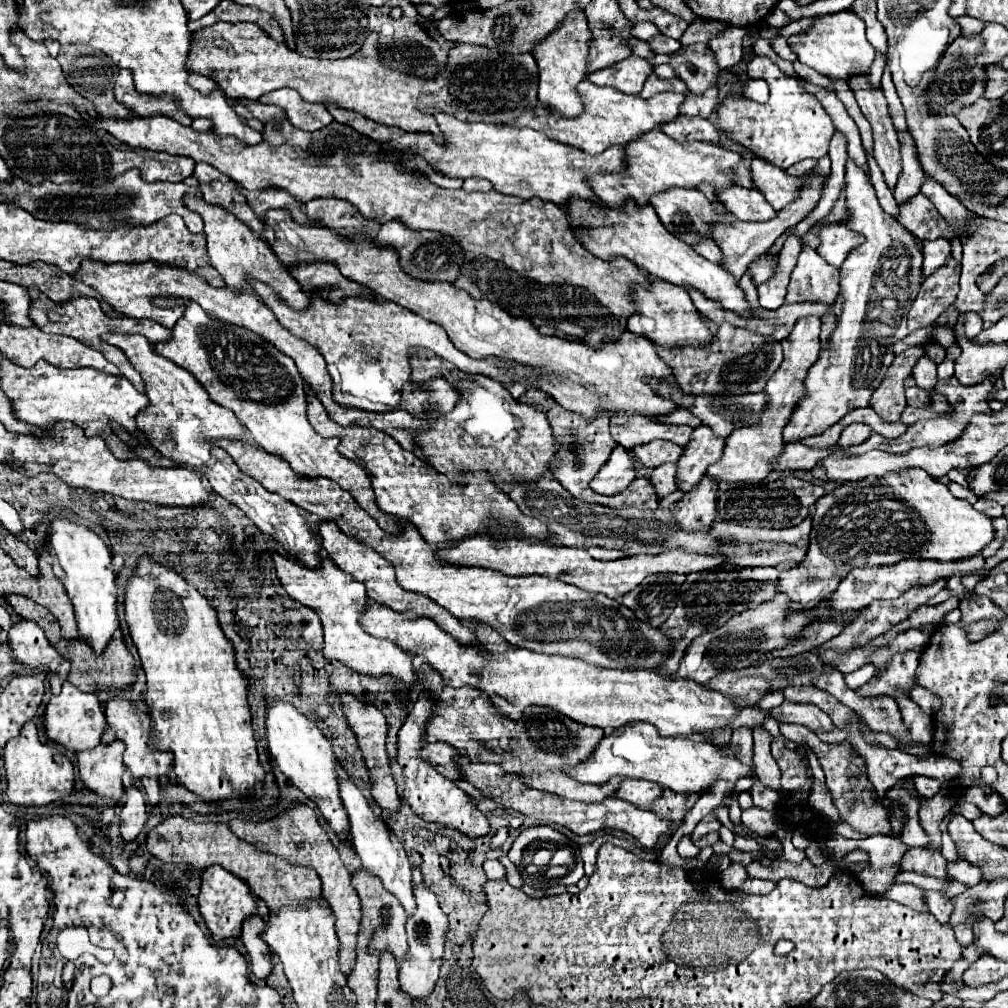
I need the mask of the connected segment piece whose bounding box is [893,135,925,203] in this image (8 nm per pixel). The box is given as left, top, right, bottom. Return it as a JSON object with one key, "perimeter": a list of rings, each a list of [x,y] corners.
{"perimeter":[[[901,135],[901,159],[903,159],[903,173],[899,177],[899,183],[893,191],[895,201],[903,203],[909,201],[911,197],[915,197],[915,193],[919,193],[919,187],[925,179],[921,165],[915,161],[915,147],[913,147],[913,139],[909,135]]]}

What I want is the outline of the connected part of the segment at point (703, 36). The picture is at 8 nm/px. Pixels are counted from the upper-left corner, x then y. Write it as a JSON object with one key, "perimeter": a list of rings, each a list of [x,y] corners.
{"perimeter":[[[697,21],[693,25],[687,27],[687,31],[683,33],[683,37],[679,39],[681,45],[689,45],[689,43],[707,43],[711,37],[721,35],[725,31],[723,23],[717,21]]]}

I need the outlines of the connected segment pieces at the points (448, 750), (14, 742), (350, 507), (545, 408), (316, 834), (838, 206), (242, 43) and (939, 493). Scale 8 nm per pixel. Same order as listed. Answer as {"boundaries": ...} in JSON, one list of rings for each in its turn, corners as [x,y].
{"boundaries":[[[[427,743],[421,749],[421,759],[429,761],[429,765],[447,765],[453,763],[453,759],[459,755],[459,751],[447,743]]],[[[27,721],[19,737],[7,741],[3,749],[5,771],[7,771],[7,797],[13,805],[23,807],[43,807],[55,803],[73,791],[73,763],[59,753],[55,747],[49,747],[39,741],[37,727],[33,721]]],[[[215,439],[211,443],[225,449],[233,457],[237,467],[245,475],[249,475],[255,481],[259,481],[261,485],[265,485],[267,491],[281,495],[283,499],[295,503],[297,507],[301,507],[309,513],[319,515],[325,521],[335,521],[343,533],[349,533],[355,539],[359,539],[361,543],[375,549],[381,557],[391,561],[391,565],[395,567],[395,573],[397,573],[397,583],[405,591],[427,595],[431,601],[435,601],[437,605],[447,609],[459,621],[477,621],[477,623],[491,625],[511,645],[519,645],[519,647],[531,649],[535,653],[553,653],[553,655],[577,657],[577,659],[583,659],[587,663],[611,667],[611,669],[653,669],[661,661],[665,661],[669,655],[669,639],[665,637],[665,633],[661,629],[653,629],[647,623],[641,623],[639,619],[635,619],[631,609],[627,609],[625,605],[621,605],[615,599],[609,599],[607,595],[589,593],[589,591],[577,589],[573,585],[567,585],[563,581],[555,581],[555,579],[541,577],[541,575],[511,577],[511,575],[483,569],[483,567],[455,567],[455,565],[439,559],[437,557],[439,547],[427,545],[427,541],[423,541],[423,537],[419,537],[419,531],[409,521],[395,519],[401,525],[401,533],[399,535],[385,533],[377,525],[377,521],[369,513],[365,513],[359,507],[359,503],[345,489],[335,485],[331,479],[299,477],[293,469],[289,469],[289,465],[283,461],[283,457],[275,457],[275,455],[267,453],[265,449],[261,449],[255,443],[243,443],[243,441],[231,441],[231,439]]],[[[527,389],[521,397],[519,403],[529,403],[535,409],[543,411],[549,419],[549,425],[553,429],[553,437],[559,441],[559,445],[565,449],[575,449],[577,455],[577,493],[575,497],[587,503],[597,503],[597,505],[605,505],[605,507],[613,507],[613,509],[621,509],[621,507],[637,507],[637,509],[655,509],[657,507],[657,495],[655,489],[651,485],[651,481],[641,485],[641,491],[637,493],[637,499],[625,499],[627,495],[619,493],[619,495],[611,495],[611,497],[603,497],[599,493],[593,493],[589,487],[589,481],[595,477],[595,473],[599,473],[599,469],[607,463],[607,457],[611,455],[611,451],[615,449],[615,441],[609,433],[609,417],[607,413],[603,413],[603,417],[595,417],[595,421],[585,421],[585,417],[579,417],[579,413],[571,413],[565,411],[559,403],[553,401],[553,397],[547,397],[547,393],[539,391],[539,389]]],[[[295,805],[293,809],[285,811],[277,819],[263,821],[263,823],[249,823],[249,821],[241,821],[241,819],[233,819],[231,831],[239,839],[255,845],[259,851],[283,857],[291,865],[315,869],[315,873],[319,875],[319,879],[323,883],[323,897],[329,901],[333,917],[335,917],[337,937],[341,941],[339,963],[341,963],[341,971],[347,977],[347,973],[351,973],[351,969],[355,967],[355,957],[357,957],[355,949],[357,949],[357,933],[359,933],[359,923],[361,923],[361,907],[359,907],[357,891],[351,887],[351,875],[345,869],[337,849],[329,841],[327,833],[319,825],[315,811],[309,809],[307,805]]],[[[841,193],[841,195],[839,195],[839,199],[837,199],[837,203],[833,205],[831,213],[829,213],[827,217],[823,217],[821,221],[831,221],[831,225],[835,225],[835,223],[843,223],[843,217],[847,217],[847,207],[845,207],[843,193]]],[[[215,23],[211,27],[199,29],[191,33],[191,57],[187,57],[187,67],[193,73],[207,75],[219,83],[223,93],[227,97],[235,99],[259,99],[261,95],[281,89],[281,87],[291,87],[299,91],[299,95],[309,101],[309,103],[337,103],[343,109],[357,111],[365,115],[367,119],[383,125],[395,125],[403,131],[431,131],[435,139],[441,143],[443,135],[439,133],[439,127],[435,123],[435,117],[429,113],[421,113],[421,109],[435,109],[441,113],[449,113],[457,117],[459,121],[467,123],[507,123],[517,119],[527,105],[537,101],[537,63],[531,53],[519,53],[519,55],[509,55],[509,53],[499,53],[495,49],[483,49],[479,45],[467,45],[467,43],[455,43],[455,47],[449,53],[447,65],[443,71],[437,73],[437,79],[419,79],[411,73],[395,71],[389,69],[381,63],[383,55],[379,49],[379,35],[371,33],[363,47],[347,59],[339,61],[325,61],[327,65],[321,67],[319,59],[309,59],[303,57],[291,49],[287,49],[285,43],[273,41],[259,25],[255,23]]],[[[907,469],[903,473],[889,473],[887,477],[865,477],[863,481],[847,481],[847,485],[837,485],[833,491],[825,495],[841,495],[841,503],[833,505],[835,513],[825,517],[823,525],[823,499],[815,503],[815,511],[811,515],[811,543],[807,557],[789,571],[779,575],[777,593],[785,593],[791,601],[789,613],[807,611],[819,605],[819,601],[829,599],[829,595],[837,589],[839,581],[855,567],[873,567],[873,565],[895,565],[897,561],[915,555],[923,559],[937,561],[957,561],[975,553],[993,539],[995,531],[991,527],[991,519],[971,507],[971,503],[955,499],[947,485],[929,477],[923,469]]]]}

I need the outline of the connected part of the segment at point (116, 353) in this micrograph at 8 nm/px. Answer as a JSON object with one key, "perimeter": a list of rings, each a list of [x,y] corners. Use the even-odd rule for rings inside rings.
{"perimeter":[[[27,287],[27,293],[33,297],[31,301],[31,309],[29,309],[29,317],[31,321],[43,329],[45,333],[61,333],[61,335],[69,335],[77,341],[81,341],[83,345],[91,347],[91,349],[97,349],[105,355],[107,361],[111,361],[123,377],[127,377],[135,389],[139,393],[143,393],[143,379],[139,377],[139,373],[133,369],[133,365],[127,361],[125,353],[105,341],[99,341],[99,335],[107,333],[107,331],[119,331],[119,333],[139,333],[143,337],[147,337],[151,343],[157,343],[157,341],[165,341],[171,337],[171,331],[167,331],[163,325],[151,321],[151,319],[131,319],[131,317],[107,317],[107,313],[103,313],[101,305],[97,299],[91,299],[91,297],[83,297],[83,295],[77,295],[77,297],[71,297],[71,301],[65,301],[63,305],[51,301],[49,297],[43,297],[43,293],[39,293],[35,287]]]}

